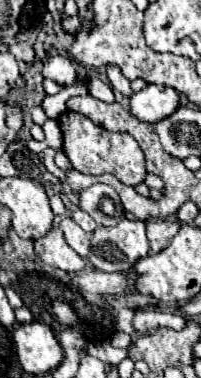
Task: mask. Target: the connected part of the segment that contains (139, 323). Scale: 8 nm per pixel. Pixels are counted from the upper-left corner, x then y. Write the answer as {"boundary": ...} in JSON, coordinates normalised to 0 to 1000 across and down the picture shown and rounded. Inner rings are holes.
{"boundary":[[[682,820],[662,841],[662,862],[692,884],[731,884],[781,862],[841,862],[861,873],[900,873],[920,862],[920,841],[851,825],[781,825],[781,820]]]}

